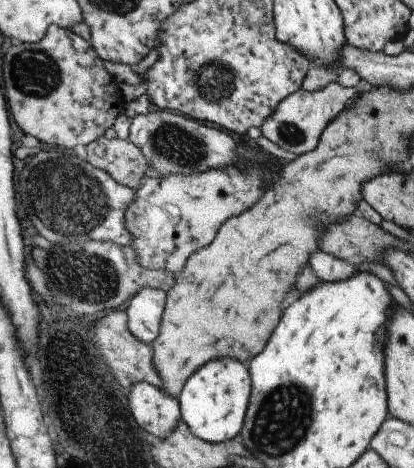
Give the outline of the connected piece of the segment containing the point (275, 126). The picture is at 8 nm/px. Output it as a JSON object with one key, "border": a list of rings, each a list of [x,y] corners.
{"border":[[[338,81],[329,83],[321,90],[309,92],[300,89],[285,97],[275,111],[260,125],[262,135],[283,150],[301,155],[313,151],[321,139],[323,130],[333,121],[348,103],[357,97],[355,88],[343,86]]]}

